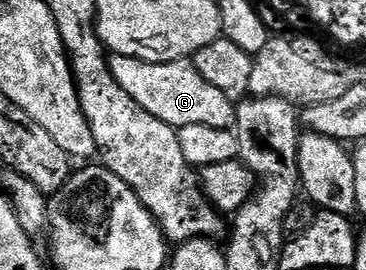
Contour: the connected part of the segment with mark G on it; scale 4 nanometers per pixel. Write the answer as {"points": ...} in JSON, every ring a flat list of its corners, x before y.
{"points":[[112,55,110,59,112,75,158,121,166,121,166,125,182,128,186,125,210,125,219,131,227,131,236,121,236,103,222,93,222,89,214,89,202,73,193,67,191,62,179,63,147,63,134,57]]}

